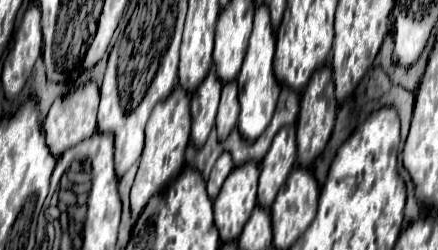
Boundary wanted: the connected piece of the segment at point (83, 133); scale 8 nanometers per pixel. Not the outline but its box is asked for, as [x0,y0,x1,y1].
[43,81,99,157]

